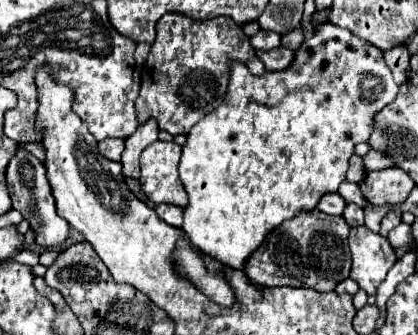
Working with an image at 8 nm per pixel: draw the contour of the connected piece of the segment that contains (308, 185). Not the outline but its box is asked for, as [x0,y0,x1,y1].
[174,21,398,307]

